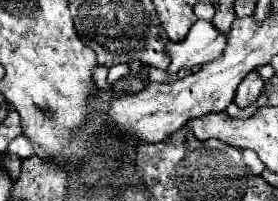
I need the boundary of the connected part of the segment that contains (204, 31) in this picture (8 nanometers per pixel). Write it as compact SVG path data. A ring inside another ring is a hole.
M198 20L184 42L168 42L170 66L168 72L176 74L180 68L192 68L196 64L206 64L224 54L228 36L214 28L212 22Z

